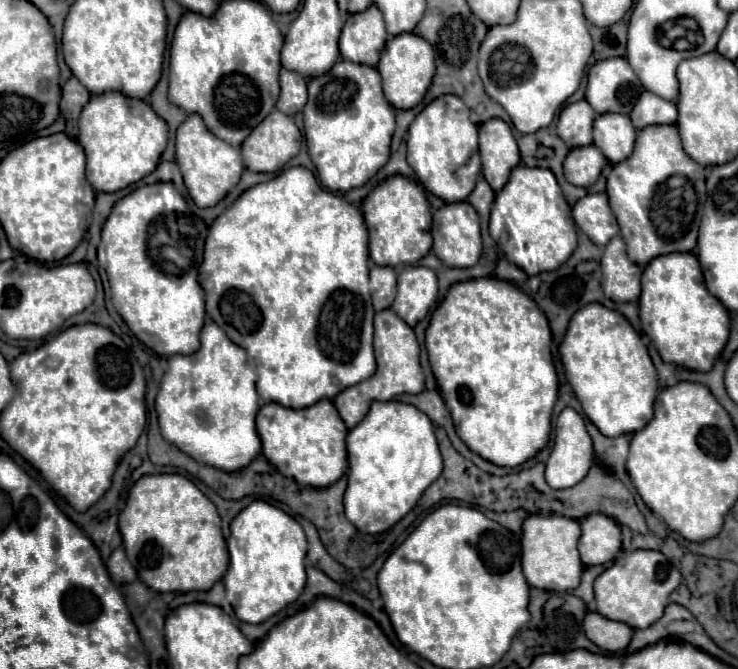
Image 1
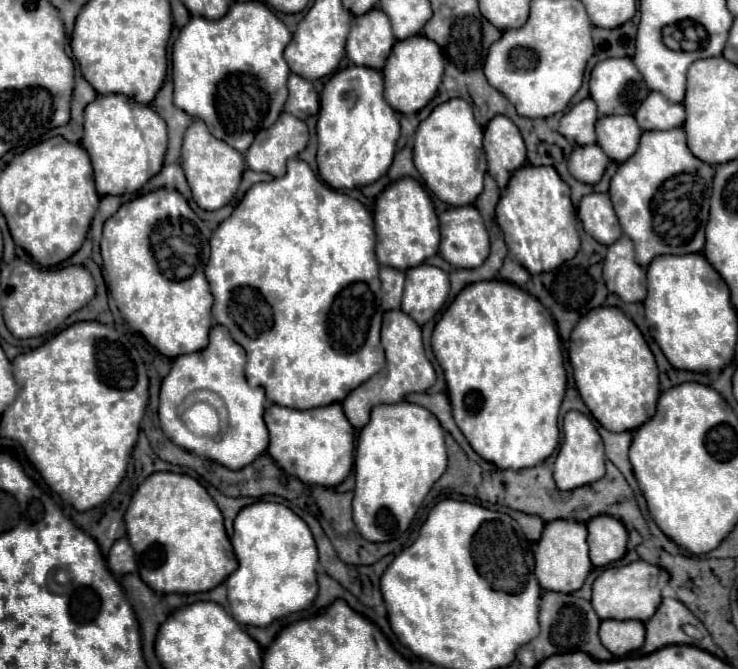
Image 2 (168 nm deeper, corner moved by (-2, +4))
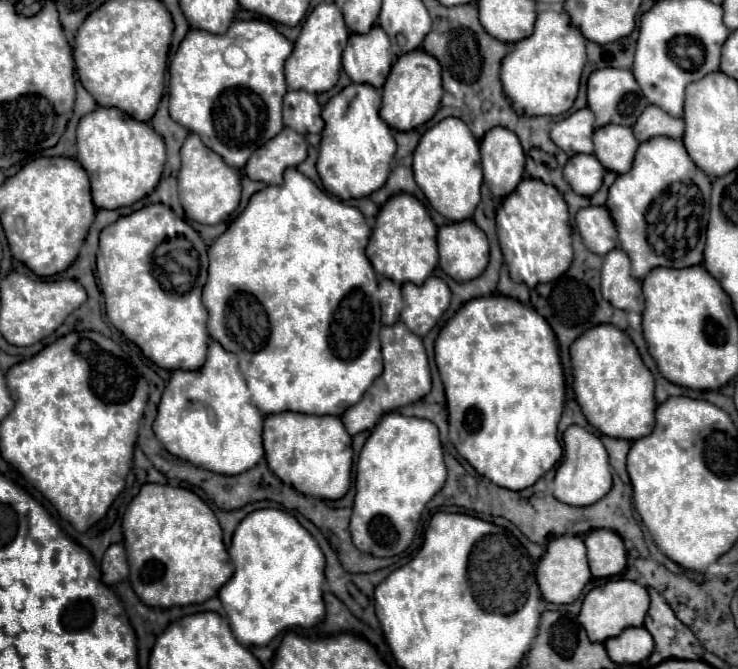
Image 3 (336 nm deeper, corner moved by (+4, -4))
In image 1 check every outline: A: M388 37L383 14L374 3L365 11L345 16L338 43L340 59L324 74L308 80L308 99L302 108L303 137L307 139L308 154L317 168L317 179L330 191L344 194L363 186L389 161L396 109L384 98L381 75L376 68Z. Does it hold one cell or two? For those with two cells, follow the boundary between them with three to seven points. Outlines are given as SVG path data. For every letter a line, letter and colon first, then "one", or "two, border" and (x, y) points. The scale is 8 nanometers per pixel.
A: two, border (340, 59), (349, 59), (375, 67)

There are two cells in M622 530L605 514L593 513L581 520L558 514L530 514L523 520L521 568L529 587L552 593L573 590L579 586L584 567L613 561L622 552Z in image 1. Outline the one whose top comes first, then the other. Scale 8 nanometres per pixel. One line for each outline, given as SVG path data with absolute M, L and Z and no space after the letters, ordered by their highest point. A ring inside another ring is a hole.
M530 514L523 520L521 545L521 568L529 587L552 593L573 590L579 586L584 564L578 551L581 537L579 521L558 514Z
M593 513L578 521L581 527L578 551L584 567L605 564L621 554L622 530L613 518Z

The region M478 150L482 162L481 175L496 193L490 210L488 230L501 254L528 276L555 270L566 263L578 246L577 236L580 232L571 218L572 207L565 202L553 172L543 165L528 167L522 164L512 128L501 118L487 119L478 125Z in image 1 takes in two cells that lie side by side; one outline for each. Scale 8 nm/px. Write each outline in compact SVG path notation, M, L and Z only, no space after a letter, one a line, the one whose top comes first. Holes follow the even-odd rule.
M501 118L478 125L478 150L485 181L496 192L508 182L513 167L522 164L512 128Z
M545 166L513 167L508 182L496 192L488 230L506 260L528 276L552 271L566 263L578 246L579 230L571 218L572 207L565 202L551 170Z

